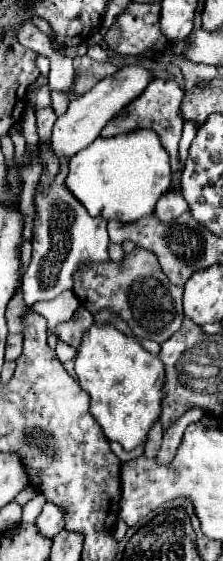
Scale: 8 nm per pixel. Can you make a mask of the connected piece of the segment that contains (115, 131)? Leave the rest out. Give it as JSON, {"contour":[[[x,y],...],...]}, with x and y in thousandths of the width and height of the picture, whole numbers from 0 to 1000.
{"contour":[[[695,141],[695,144],[668,148],[668,155],[605,180],[587,180],[516,212],[498,212],[471,223],[453,241],[489,244],[489,241],[534,241],[534,237],[561,237],[561,234],[596,234],[596,230],[686,230],[686,234],[704,234],[731,262],[767,276],[776,305],[794,305],[794,266],[803,266],[803,248],[812,248],[812,230],[821,230],[812,180],[821,180],[821,159],[803,155],[794,144]]]}

